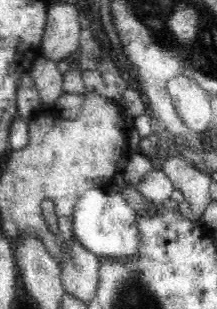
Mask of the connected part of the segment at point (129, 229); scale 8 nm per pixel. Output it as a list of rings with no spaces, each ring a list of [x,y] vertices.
[[[115,187],[87,189],[83,197],[77,201],[73,215],[75,217],[73,217],[71,233],[77,237],[77,241],[81,241],[85,249],[95,253],[99,259],[115,257],[119,261],[125,261],[127,257],[129,259],[135,257],[139,247],[139,229],[133,217],[133,207],[121,193],[115,191]]]

